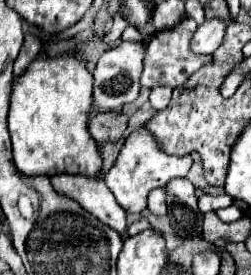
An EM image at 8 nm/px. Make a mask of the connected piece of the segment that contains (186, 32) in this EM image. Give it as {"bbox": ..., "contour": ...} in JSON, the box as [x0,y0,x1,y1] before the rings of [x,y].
{"bbox":[141,17,197,87],"contour":[[[185,17],[179,25],[167,31],[159,31],[151,37],[147,43],[147,53],[143,61],[143,73],[141,73],[141,85],[143,87],[157,87],[157,85],[167,85],[167,87],[183,87],[187,79],[191,77],[191,67],[193,67],[193,55],[189,51],[189,41],[193,31],[197,29],[197,23],[189,17]]]}

